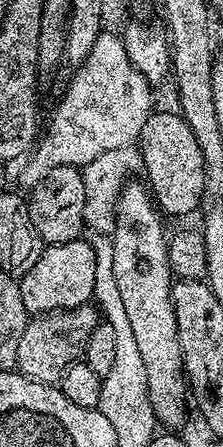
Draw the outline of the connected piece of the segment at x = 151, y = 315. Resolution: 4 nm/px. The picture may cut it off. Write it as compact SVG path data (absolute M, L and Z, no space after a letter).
M127 182L118 197L112 234L112 270L116 272L120 297L124 300L136 346L144 361L144 373L148 373L148 401L152 401L154 416L163 428L178 429L186 419L188 384L170 296L172 276L166 248L168 231L162 228L163 216L147 188L133 182Z

